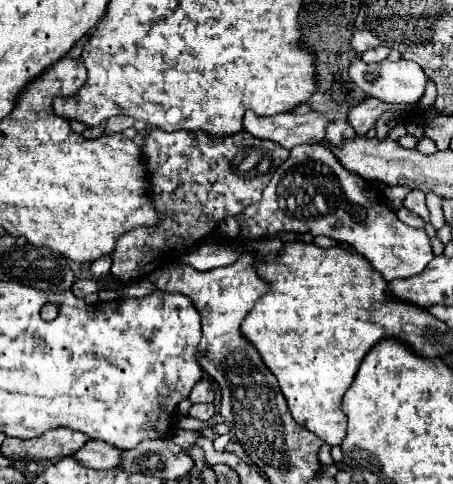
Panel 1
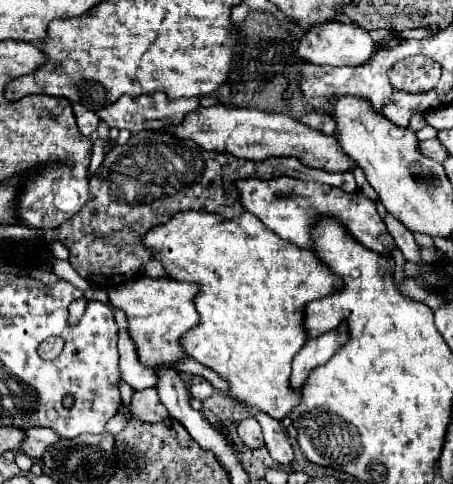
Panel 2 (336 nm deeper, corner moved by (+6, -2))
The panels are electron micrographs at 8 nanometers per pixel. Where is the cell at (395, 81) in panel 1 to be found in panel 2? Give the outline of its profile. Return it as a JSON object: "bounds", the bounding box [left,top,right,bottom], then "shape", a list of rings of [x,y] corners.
{"bounds":[298,23,378,67],"shape":[[[326,23],[326,25],[316,25],[314,29],[310,29],[298,47],[298,55],[302,59],[306,59],[308,63],[314,65],[328,65],[328,67],[358,67],[370,61],[372,51],[376,51],[378,45],[370,39],[368,31],[364,31],[358,25],[352,23]]]}

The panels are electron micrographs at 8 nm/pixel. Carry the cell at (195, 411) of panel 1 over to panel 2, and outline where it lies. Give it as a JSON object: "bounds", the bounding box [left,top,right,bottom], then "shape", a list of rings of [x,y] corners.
{"bounds":[128,387,168,423],"shape":[[[150,387],[144,391],[134,391],[128,417],[158,423],[158,421],[168,419],[168,413],[166,413],[166,407],[158,401],[158,393],[154,393],[154,387]]]}

